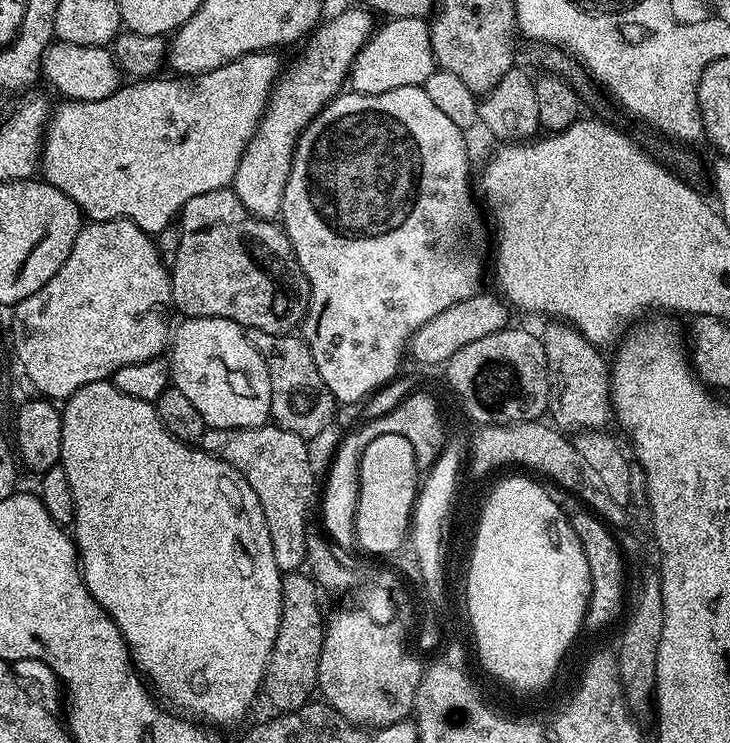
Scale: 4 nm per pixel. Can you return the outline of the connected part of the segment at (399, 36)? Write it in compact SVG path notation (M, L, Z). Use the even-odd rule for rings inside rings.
M418 18L388 20L375 29L362 50L354 58L347 83L351 91L362 94L382 94L402 86L422 86L438 65L430 46L429 21Z

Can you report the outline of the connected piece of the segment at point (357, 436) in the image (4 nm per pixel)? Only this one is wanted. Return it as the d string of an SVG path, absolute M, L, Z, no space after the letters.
M420 390L413 391L394 410L382 414L373 420L364 420L361 428L356 428L340 444L336 457L332 460L332 469L328 472L328 481L322 484L322 500L324 496L324 528L327 539L333 545L341 544L342 547L353 547L354 544L354 521L356 518L356 497L358 492L358 465L360 453L374 438L382 434L402 434L406 442L414 450L414 462L416 471L420 474L427 474L435 460L444 449L446 429L440 421L440 408L432 396Z

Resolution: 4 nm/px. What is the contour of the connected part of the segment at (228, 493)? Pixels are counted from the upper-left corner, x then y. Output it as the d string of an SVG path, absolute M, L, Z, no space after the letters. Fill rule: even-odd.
M111 379L99 380L76 389L74 395L63 401L60 417L62 454L59 464L66 470L66 479L70 481L70 494L74 494L74 518L70 532L74 537L84 585L90 590L94 602L98 602L98 606L106 610L114 626L118 626L137 672L169 709L212 726L238 723L251 710L256 695L261 695L264 673L268 671L270 650L282 616L282 573L278 562L274 562L274 546L270 542L270 530L266 530L266 514L262 514L258 494L250 490L250 482L246 482L244 475L234 466L230 466L230 462L170 434L168 427L160 421L153 401L130 398L130 394L122 394L122 390L112 385Z

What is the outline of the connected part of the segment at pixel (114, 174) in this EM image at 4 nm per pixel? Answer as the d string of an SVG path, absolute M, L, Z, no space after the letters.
M275 51L251 52L237 60L231 60L229 64L218 66L209 72L201 72L199 76L180 76L172 78L176 80L160 80L161 78L140 78L135 82L125 83L116 89L114 94L110 94L104 100L86 102L85 100L65 99L64 104L60 104L51 109L47 120L47 127L43 130L43 143L40 150L39 171L43 179L49 184L53 184L66 198L70 198L79 206L81 213L89 221L97 220L129 220L134 222L142 231L149 234L157 234L168 223L175 221L180 212L184 209L184 204L190 202L190 198L198 198L198 194L206 194L210 190L227 188L232 183L234 174L238 170L238 162L250 142L250 138L255 134L256 128L260 125L260 119L264 113L264 108L268 104L268 96L272 92L272 85L276 83L276 77L282 71L282 63Z

